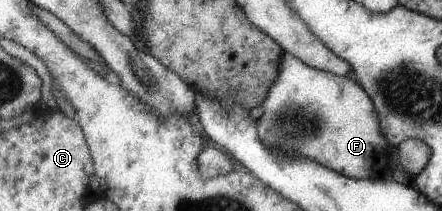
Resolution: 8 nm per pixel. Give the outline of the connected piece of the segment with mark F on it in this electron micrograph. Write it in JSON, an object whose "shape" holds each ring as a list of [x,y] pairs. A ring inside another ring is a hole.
{"shape":[[[284,52],[279,65],[279,76],[267,93],[262,104],[263,112],[257,122],[260,124],[259,139],[267,146],[282,151],[285,155],[312,157],[325,168],[336,170],[350,179],[383,179],[388,173],[388,144],[381,134],[376,110],[368,94],[351,76],[338,77],[332,73],[318,71],[294,59]]]}

